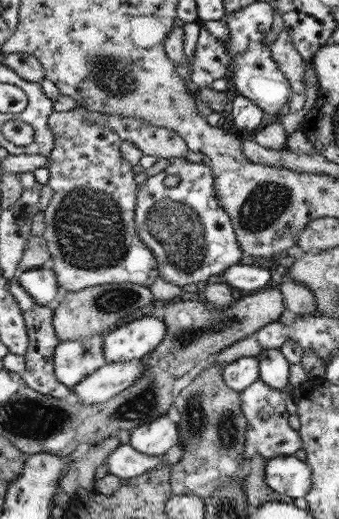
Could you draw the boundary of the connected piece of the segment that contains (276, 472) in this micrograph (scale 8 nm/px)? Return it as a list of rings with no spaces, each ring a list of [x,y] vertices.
[[[295,454],[273,457],[266,461],[265,483],[275,492],[285,495],[286,500],[306,497],[311,489],[311,468],[306,461],[297,458]]]

